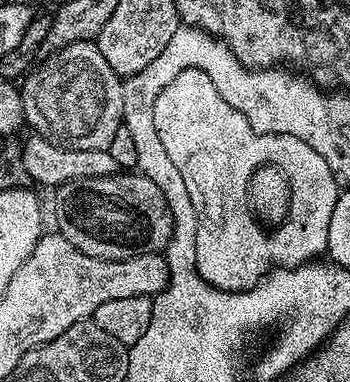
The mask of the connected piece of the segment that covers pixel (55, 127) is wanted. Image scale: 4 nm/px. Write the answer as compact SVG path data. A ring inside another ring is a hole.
M91 40L74 42L61 52L51 53L48 61L37 63L23 77L19 85L24 124L32 127L37 136L46 138L51 144L57 144L70 150L108 150L113 146L116 135L121 135L124 123L124 84L122 77L111 68L110 63L99 52L99 46Z

